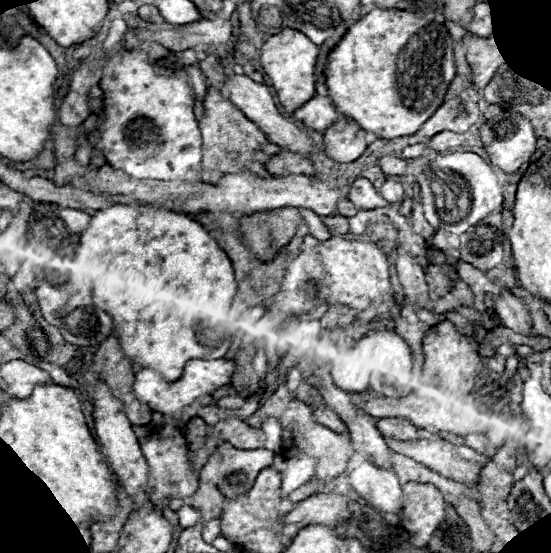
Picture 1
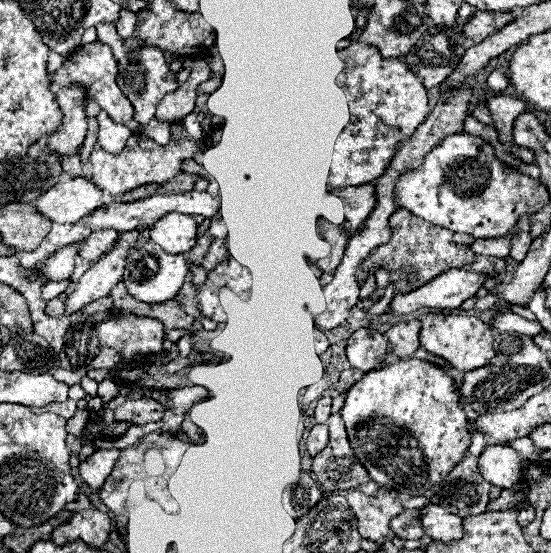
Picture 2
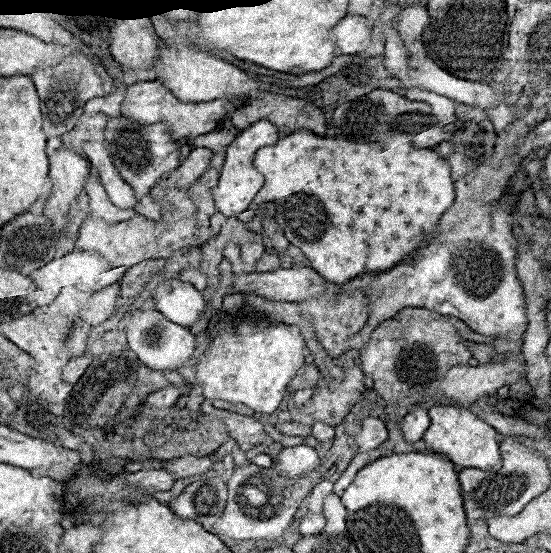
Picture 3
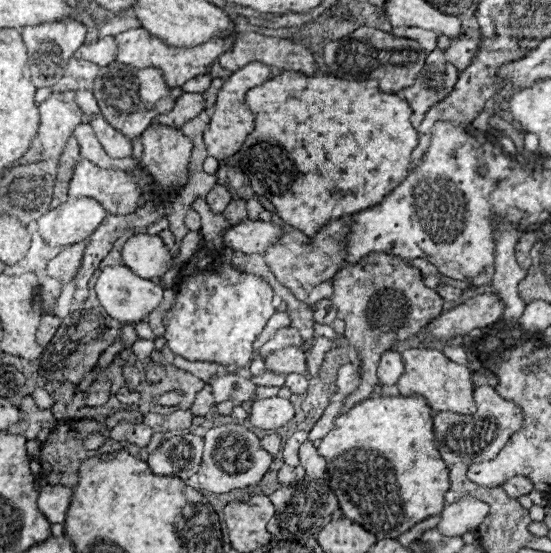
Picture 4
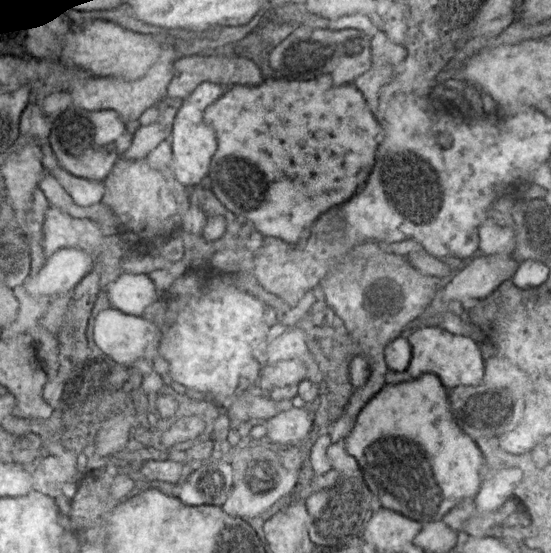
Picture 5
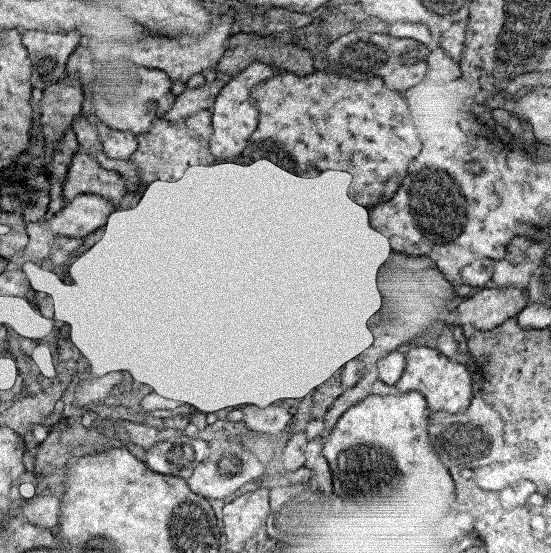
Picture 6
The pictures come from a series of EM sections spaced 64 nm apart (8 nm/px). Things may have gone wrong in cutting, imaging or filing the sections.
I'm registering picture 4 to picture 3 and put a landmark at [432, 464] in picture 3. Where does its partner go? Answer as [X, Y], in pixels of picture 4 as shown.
[408, 409]

